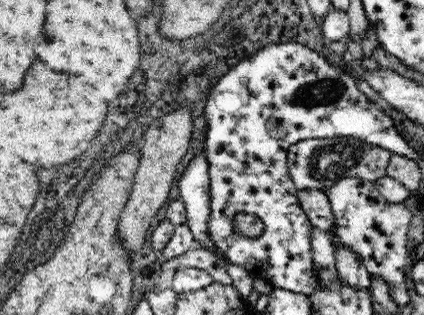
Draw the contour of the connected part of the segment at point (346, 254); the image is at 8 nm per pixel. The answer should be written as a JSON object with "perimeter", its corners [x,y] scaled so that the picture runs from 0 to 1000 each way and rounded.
{"perimeter":[[[790,721],[778,727],[774,746],[778,746],[778,768],[783,768],[783,794],[788,794],[800,879],[835,917],[868,917],[868,911],[875,911],[875,873],[866,863],[847,816],[833,800],[833,790],[785,771]]]}

